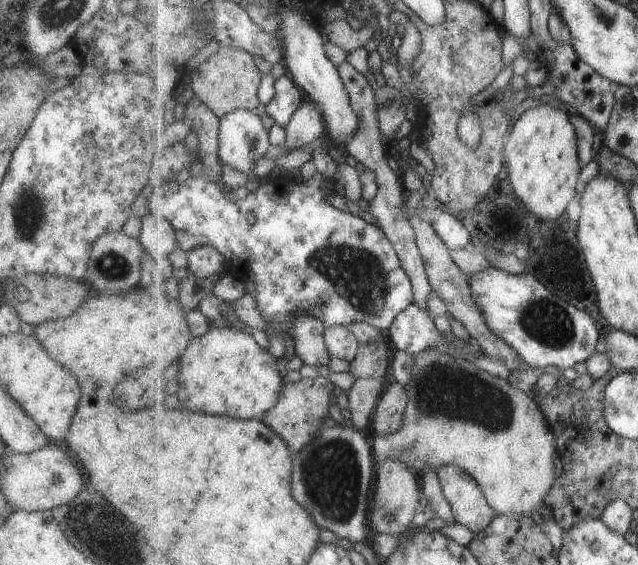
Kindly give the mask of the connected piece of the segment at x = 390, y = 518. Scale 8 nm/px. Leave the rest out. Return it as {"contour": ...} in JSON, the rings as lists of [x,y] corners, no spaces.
{"contour":[[[377,458],[376,461],[376,489],[371,510],[373,529],[379,531],[380,534],[403,534],[412,527],[415,509],[417,509],[417,504],[419,503],[419,493],[422,493],[419,476],[399,459],[380,461]]]}

